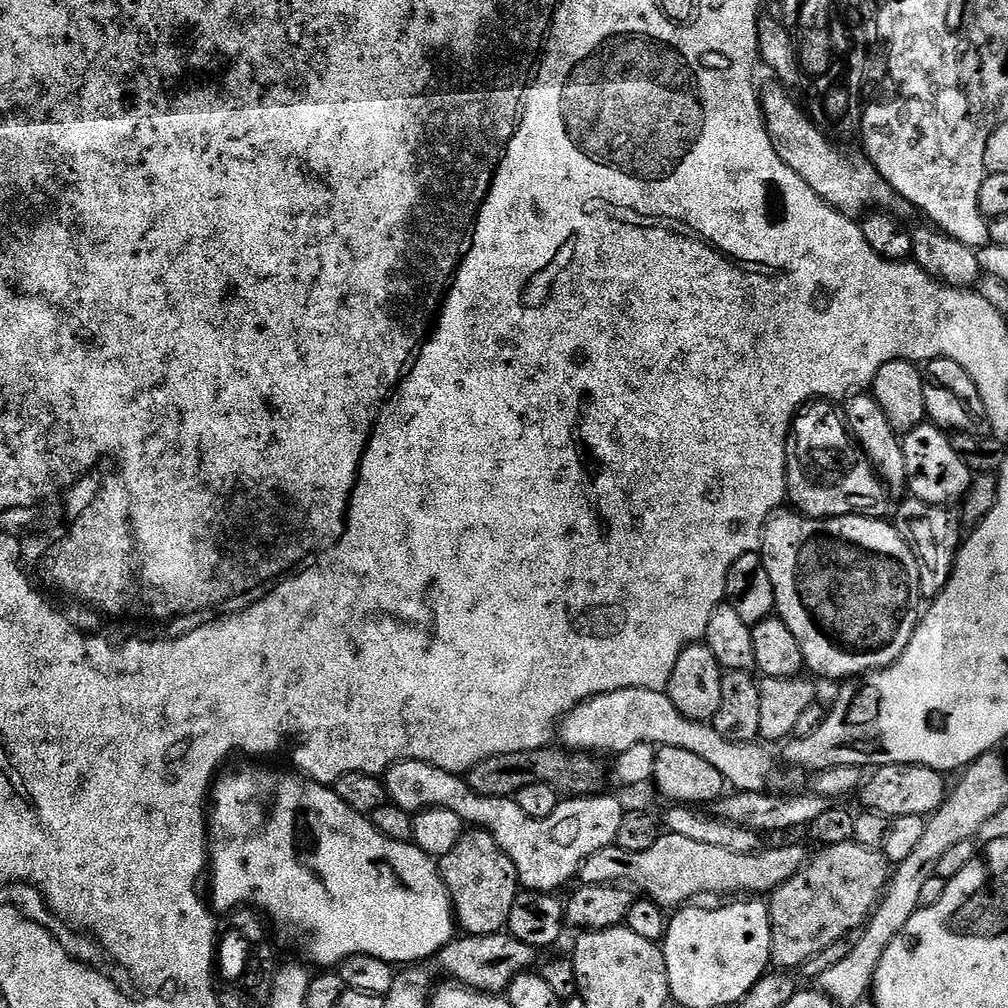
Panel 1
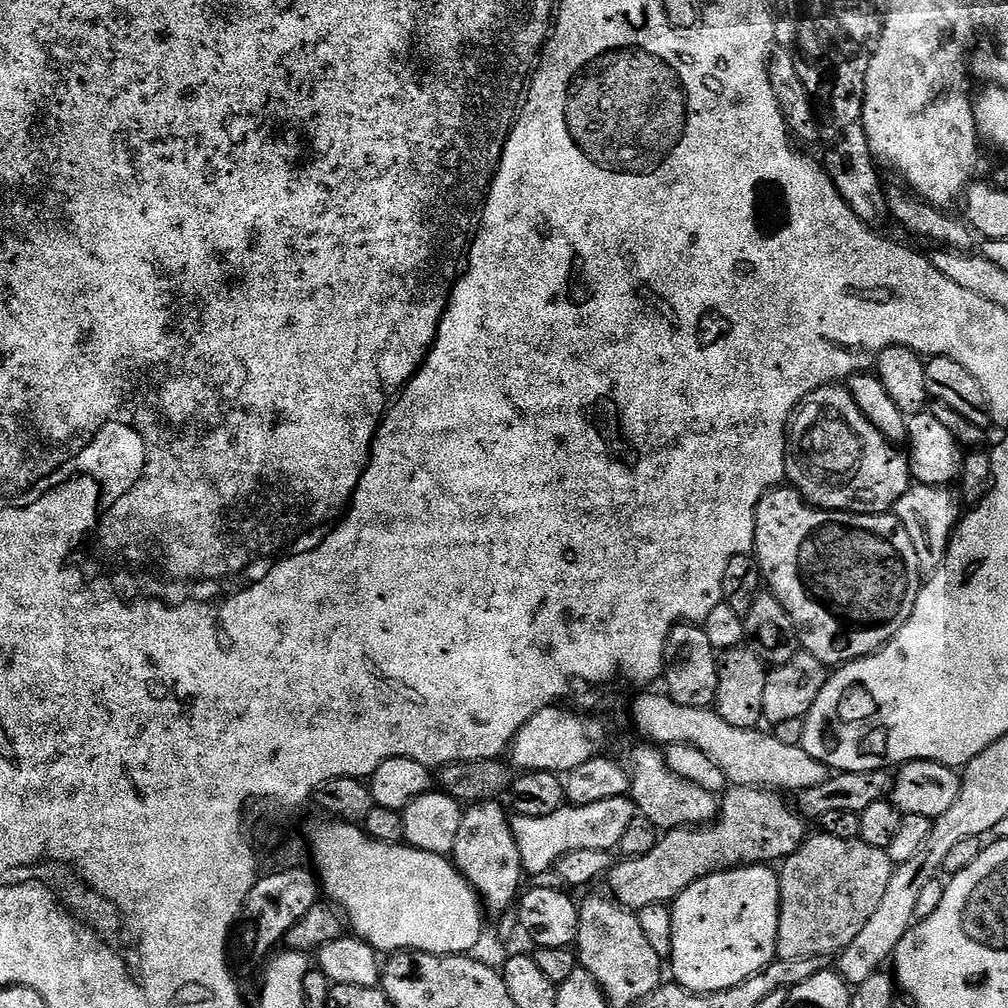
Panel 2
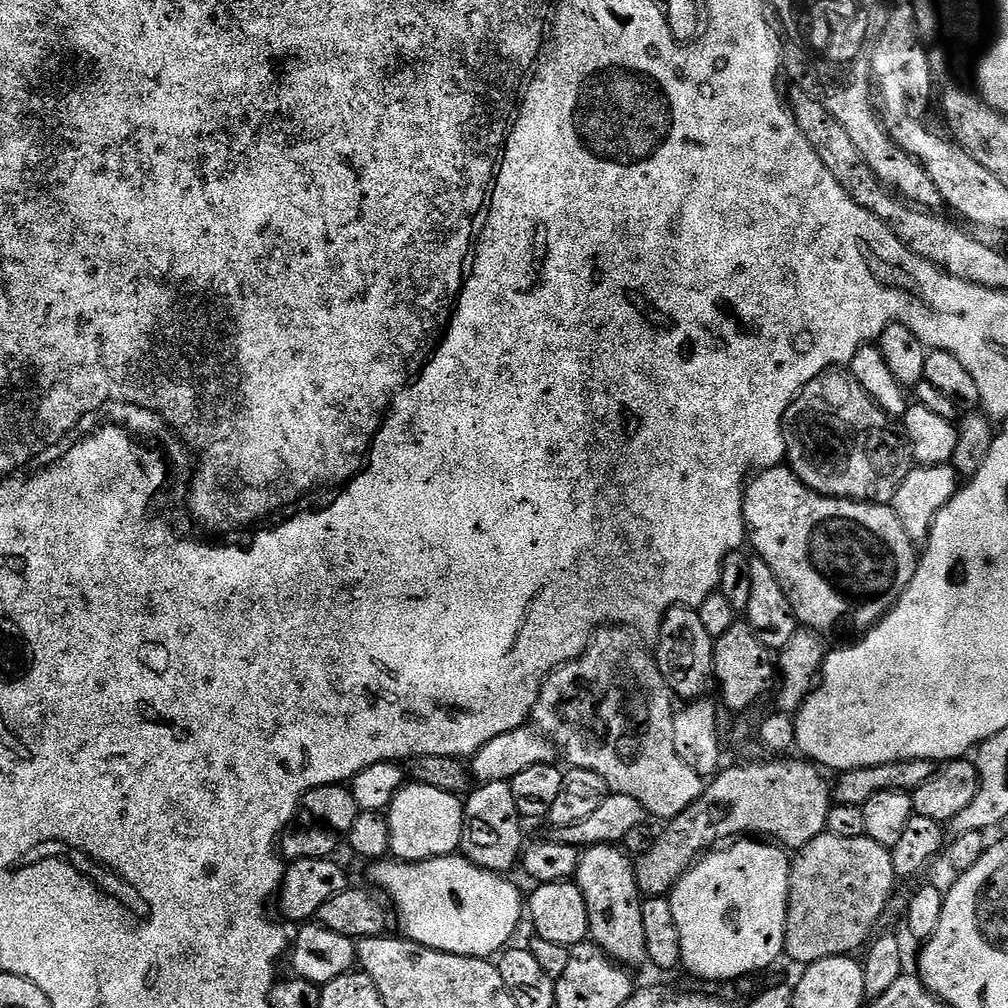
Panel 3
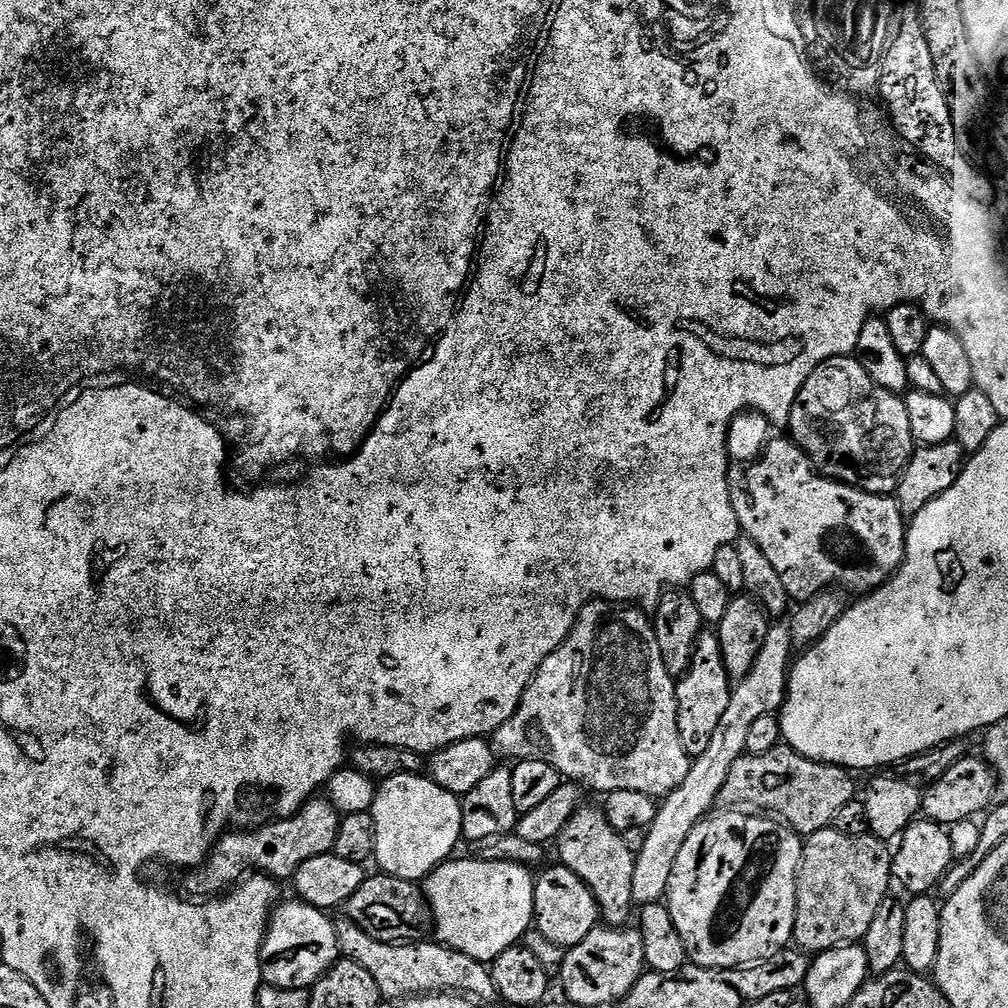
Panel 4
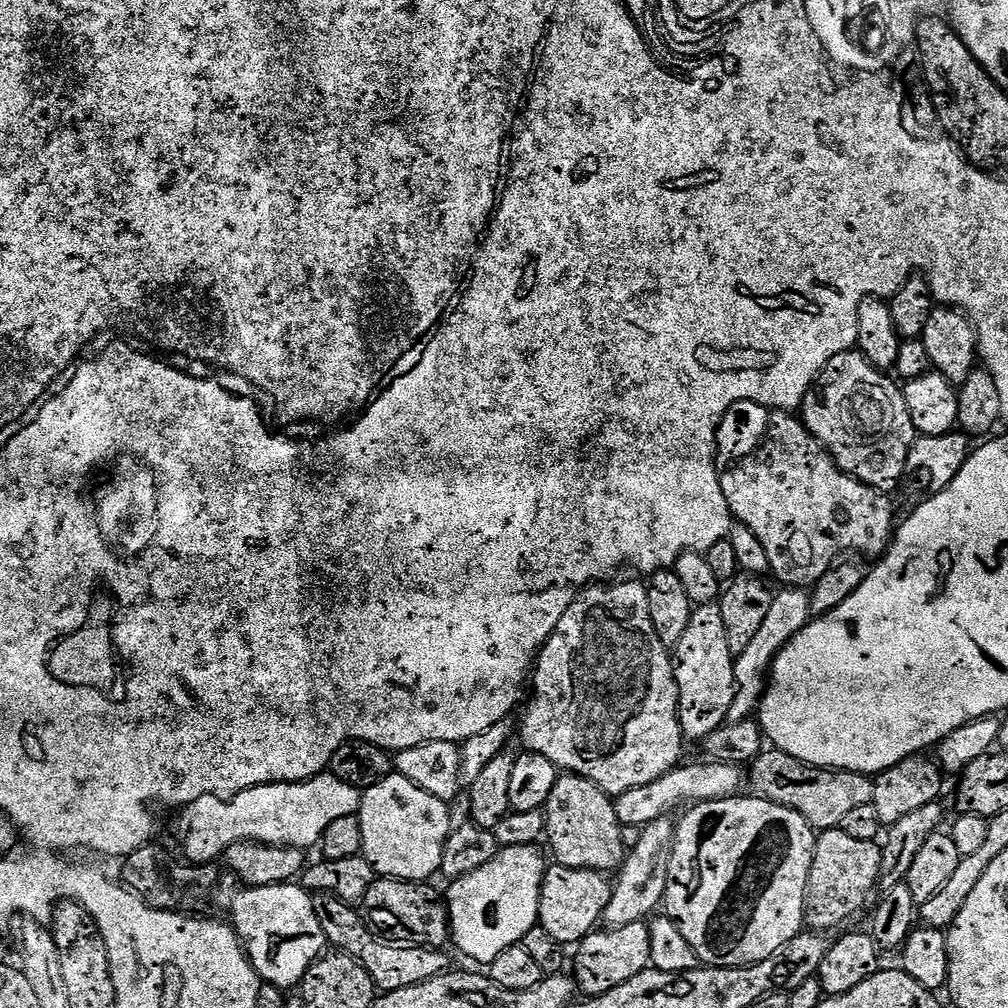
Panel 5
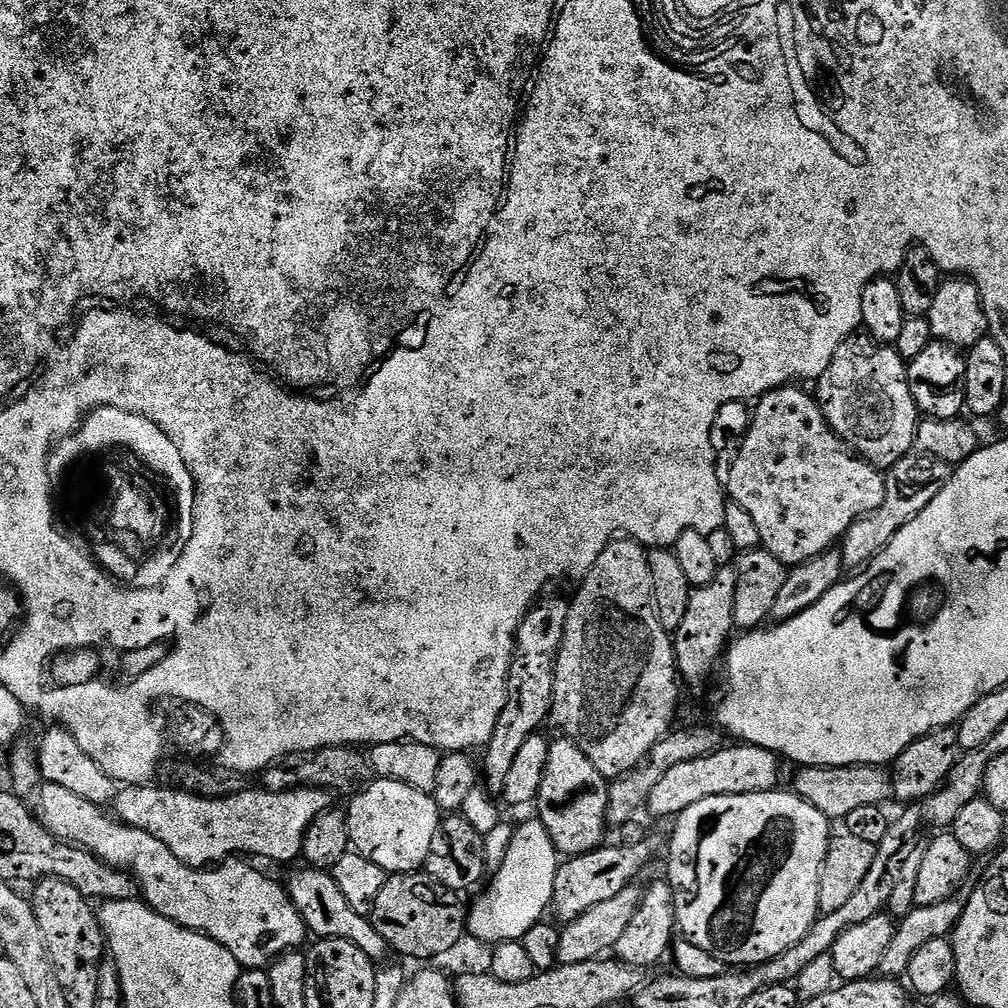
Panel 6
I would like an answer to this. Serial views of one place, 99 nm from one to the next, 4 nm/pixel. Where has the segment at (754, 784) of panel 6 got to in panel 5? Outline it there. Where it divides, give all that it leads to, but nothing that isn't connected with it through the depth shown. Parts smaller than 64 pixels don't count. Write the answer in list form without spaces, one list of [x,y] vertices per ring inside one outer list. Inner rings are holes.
[[[707,762],[708,764],[688,764],[677,766],[654,782],[646,782],[646,786],[634,786],[634,790],[626,790],[615,797],[616,813],[624,828],[643,828],[645,824],[658,818],[668,816],[671,808],[689,802],[705,800],[725,800],[741,791],[740,783],[746,780],[745,773],[737,765],[723,762]]]

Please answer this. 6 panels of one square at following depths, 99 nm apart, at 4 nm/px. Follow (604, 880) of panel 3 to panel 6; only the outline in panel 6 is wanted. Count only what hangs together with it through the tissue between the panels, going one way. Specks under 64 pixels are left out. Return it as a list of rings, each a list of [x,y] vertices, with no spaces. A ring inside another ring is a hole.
[[[567,738],[553,739],[548,745],[546,774],[534,801],[535,815],[546,826],[561,857],[571,858],[593,852],[605,843],[604,831],[610,828],[608,822],[609,781],[598,774],[594,762],[582,754],[582,750]]]

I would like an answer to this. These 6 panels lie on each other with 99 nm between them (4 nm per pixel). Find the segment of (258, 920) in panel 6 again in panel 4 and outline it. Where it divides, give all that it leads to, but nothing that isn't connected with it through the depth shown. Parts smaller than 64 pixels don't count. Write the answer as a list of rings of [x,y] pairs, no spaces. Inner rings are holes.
[[[292,898],[289,904],[281,902],[276,905],[272,919],[268,921],[268,932],[264,936],[260,951],[260,979],[264,984],[286,990],[311,989],[317,980],[321,980],[336,965],[342,953],[333,917],[328,916],[331,915],[327,911],[310,906],[299,898]]]

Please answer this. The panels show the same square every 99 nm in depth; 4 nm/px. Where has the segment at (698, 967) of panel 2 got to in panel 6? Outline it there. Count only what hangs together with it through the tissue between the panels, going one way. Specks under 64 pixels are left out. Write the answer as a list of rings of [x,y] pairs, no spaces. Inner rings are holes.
[[[773,790],[771,792],[751,792],[750,794],[738,794],[737,796],[715,796],[714,798],[702,798],[702,802],[694,802],[685,812],[675,817],[672,828],[672,841],[666,844],[666,856],[668,852],[668,873],[666,879],[672,887],[674,894],[674,906],[676,907],[676,927],[679,935],[685,940],[694,942],[706,954],[714,954],[725,966],[755,966],[765,964],[773,960],[775,956],[781,956],[790,946],[802,942],[806,938],[806,930],[821,915],[818,906],[818,882],[822,874],[822,866],[826,858],[828,841],[830,839],[830,821],[810,802],[796,795],[795,791]]]

